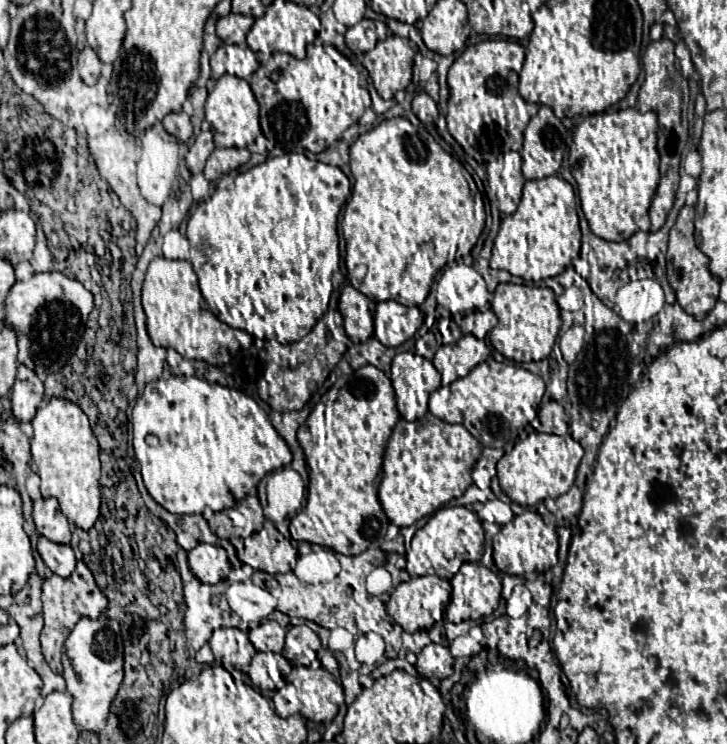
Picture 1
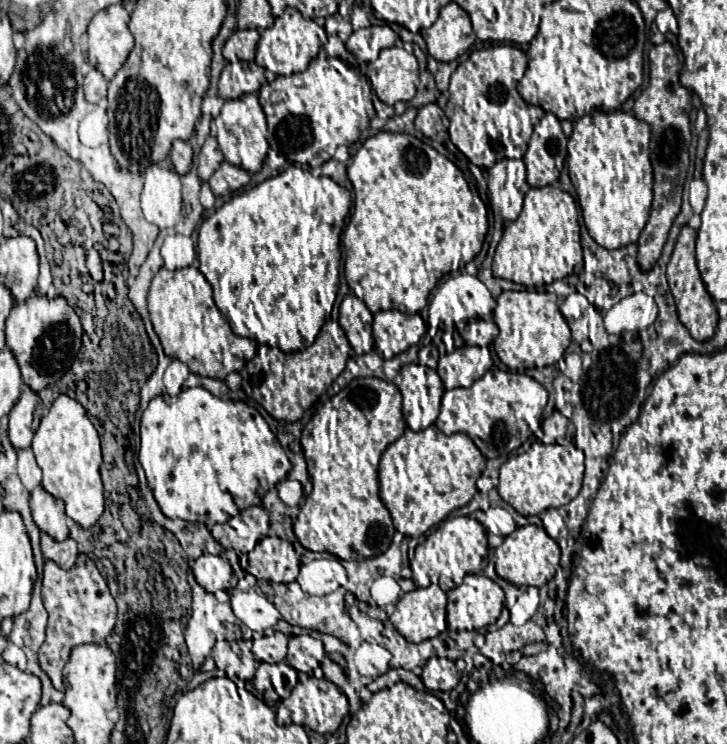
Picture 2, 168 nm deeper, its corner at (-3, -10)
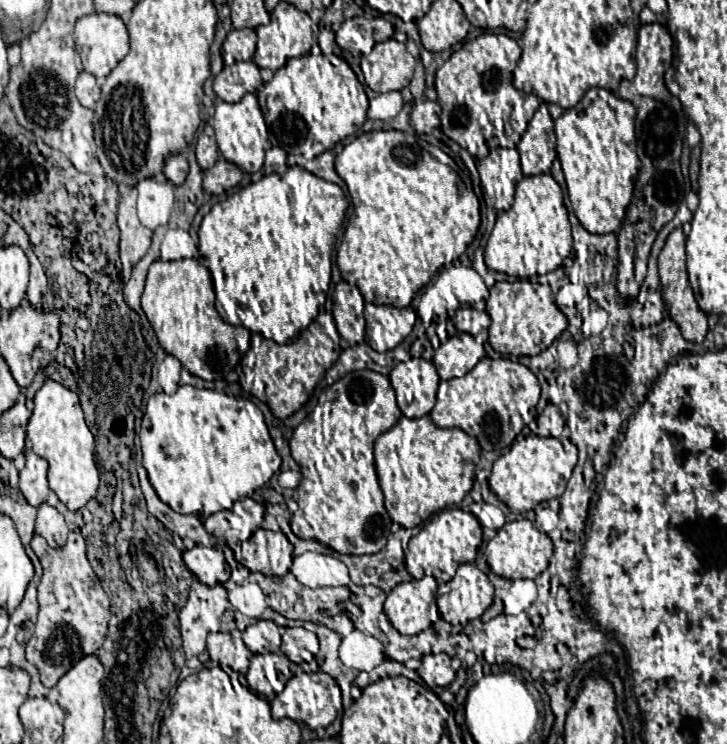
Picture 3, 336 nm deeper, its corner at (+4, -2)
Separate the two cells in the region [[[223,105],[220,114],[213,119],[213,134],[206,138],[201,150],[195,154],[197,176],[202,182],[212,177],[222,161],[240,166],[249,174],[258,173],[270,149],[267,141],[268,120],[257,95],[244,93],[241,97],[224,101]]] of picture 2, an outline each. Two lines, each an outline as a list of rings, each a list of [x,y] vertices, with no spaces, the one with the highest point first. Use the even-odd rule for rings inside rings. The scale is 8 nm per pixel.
[[[244,93],[236,99],[224,101],[222,110],[213,119],[213,134],[223,154],[224,161],[244,168],[249,174],[258,173],[270,149],[267,141],[268,120],[257,95]]]
[[[214,134],[206,138],[201,150],[196,152],[195,159],[197,163],[197,176],[202,182],[207,182],[212,177],[214,171],[224,161],[223,154],[217,144]]]

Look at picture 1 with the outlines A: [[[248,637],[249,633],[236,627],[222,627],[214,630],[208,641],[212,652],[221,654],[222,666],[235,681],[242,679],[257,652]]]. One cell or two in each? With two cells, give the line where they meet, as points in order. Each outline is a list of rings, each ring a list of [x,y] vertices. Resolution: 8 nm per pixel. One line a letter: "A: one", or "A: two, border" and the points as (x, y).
A: one

